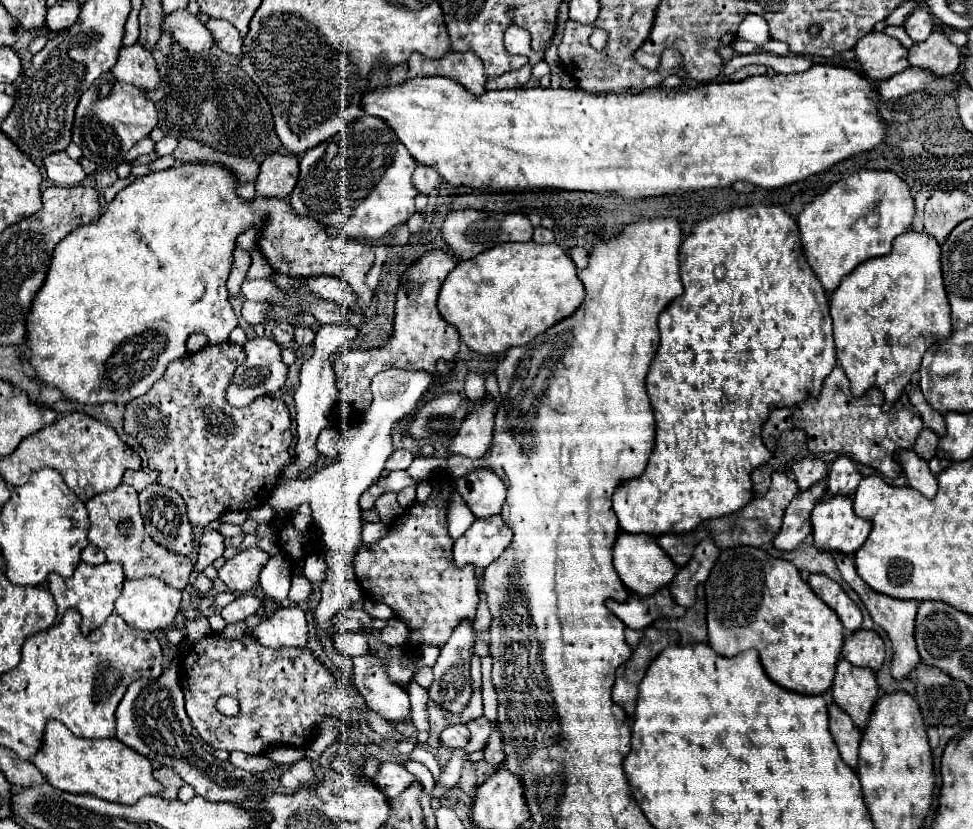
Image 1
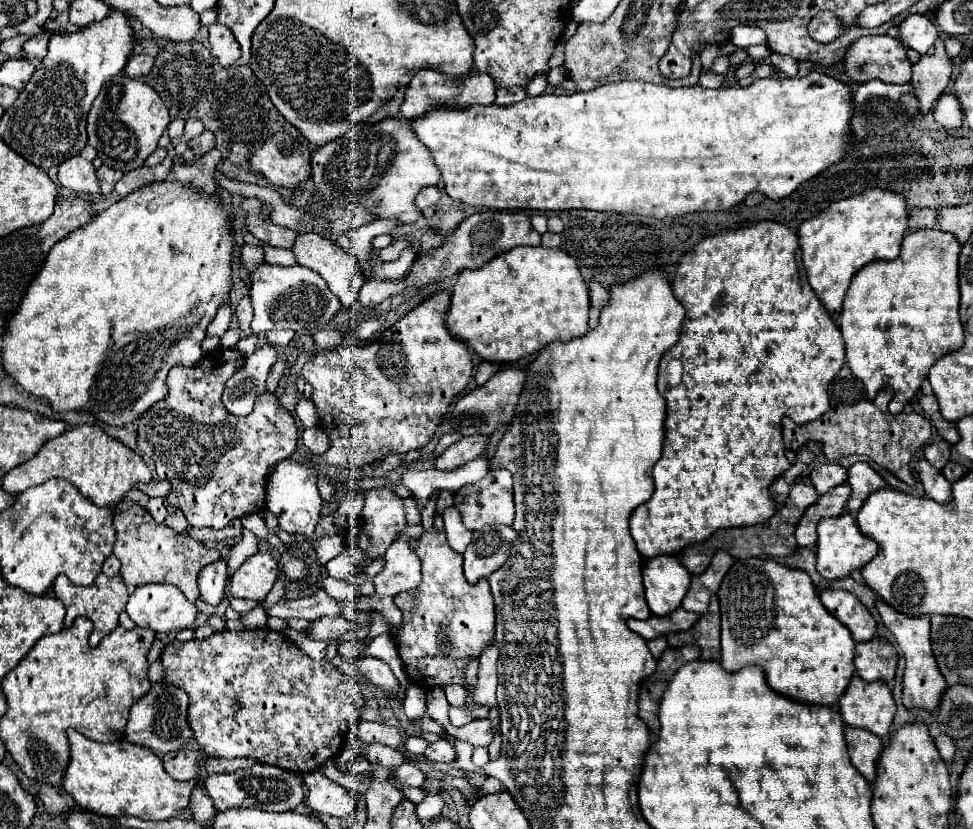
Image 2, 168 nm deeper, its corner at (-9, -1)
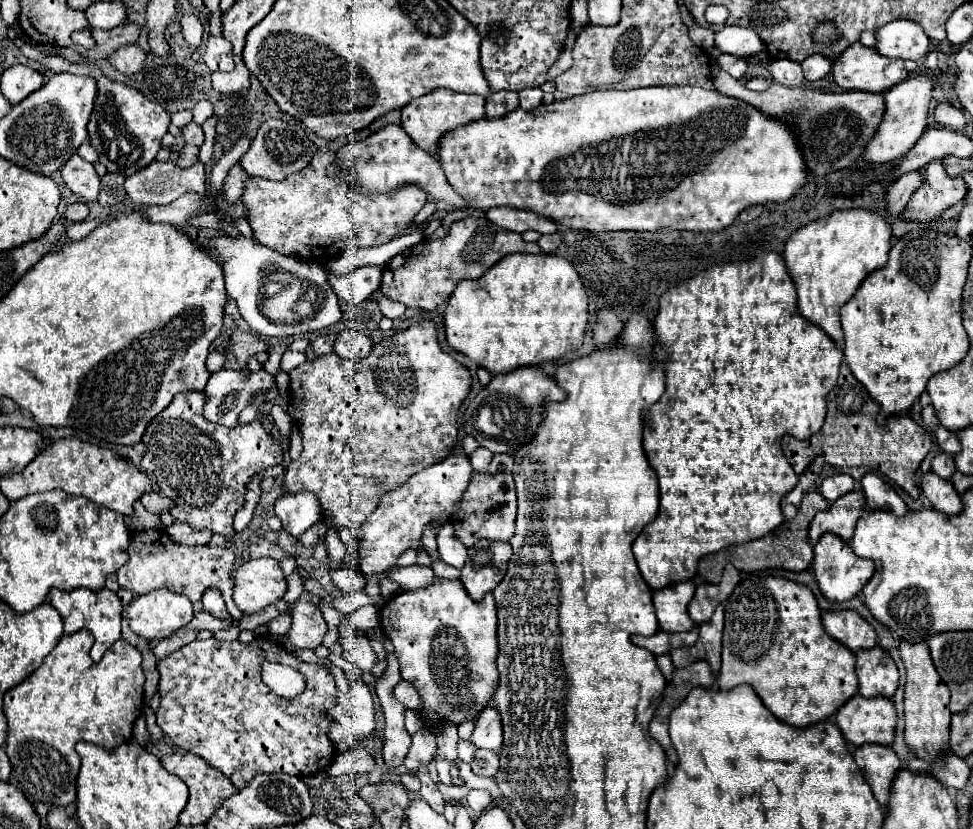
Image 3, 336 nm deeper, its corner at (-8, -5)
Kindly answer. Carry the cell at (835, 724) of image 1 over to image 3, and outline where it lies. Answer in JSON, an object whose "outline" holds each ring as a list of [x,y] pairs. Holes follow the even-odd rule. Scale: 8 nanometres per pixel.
{"outline":[[[867,743],[867,745],[857,747],[853,757],[855,757],[855,763],[859,765],[861,773],[865,775],[867,783],[871,785],[875,799],[881,803],[881,807],[887,807],[891,781],[893,781],[895,773],[901,769],[901,761],[895,755],[895,751],[887,745]]]}

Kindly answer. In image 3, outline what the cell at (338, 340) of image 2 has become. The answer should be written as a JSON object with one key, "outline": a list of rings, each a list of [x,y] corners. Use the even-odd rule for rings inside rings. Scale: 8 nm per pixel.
{"outline":[[[351,329],[337,333],[337,339],[333,343],[333,353],[351,361],[361,361],[363,357],[369,355],[369,351],[371,351],[371,341],[363,333]]]}

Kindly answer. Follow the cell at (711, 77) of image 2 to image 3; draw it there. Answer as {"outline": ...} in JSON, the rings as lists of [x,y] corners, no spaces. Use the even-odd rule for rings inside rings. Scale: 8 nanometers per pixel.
{"outline":[[[721,71],[713,77],[713,85],[719,93],[727,97],[737,97],[767,115],[787,117],[795,123],[799,131],[799,143],[809,167],[809,173],[821,177],[833,169],[849,167],[857,157],[863,155],[867,143],[875,137],[885,113],[883,95],[867,93],[867,91],[843,91],[843,93],[819,93],[801,87],[783,87],[775,83],[771,89],[759,93],[749,91],[741,81],[733,79],[729,73]]]}

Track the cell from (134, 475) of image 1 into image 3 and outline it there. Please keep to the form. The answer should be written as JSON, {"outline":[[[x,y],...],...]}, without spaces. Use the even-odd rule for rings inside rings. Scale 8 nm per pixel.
{"outline":[[[149,491],[141,497],[141,503],[145,505],[147,511],[151,513],[163,513],[163,511],[171,511],[173,507],[173,501],[161,493],[155,493],[155,491]]]}

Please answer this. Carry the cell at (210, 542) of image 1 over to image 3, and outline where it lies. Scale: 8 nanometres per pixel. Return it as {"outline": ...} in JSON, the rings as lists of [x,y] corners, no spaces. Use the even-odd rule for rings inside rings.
{"outline":[[[207,589],[207,593],[203,593],[203,609],[211,615],[217,615],[217,617],[223,617],[223,619],[229,619],[229,613],[225,609],[225,601],[219,593],[219,589]]]}

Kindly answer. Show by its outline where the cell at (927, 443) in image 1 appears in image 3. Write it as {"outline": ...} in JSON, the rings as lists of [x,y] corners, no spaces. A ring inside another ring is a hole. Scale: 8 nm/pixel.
{"outline":[[[937,453],[933,457],[933,463],[931,463],[931,471],[935,475],[939,475],[941,479],[949,479],[955,471],[955,461],[953,461],[953,455],[949,453]]]}

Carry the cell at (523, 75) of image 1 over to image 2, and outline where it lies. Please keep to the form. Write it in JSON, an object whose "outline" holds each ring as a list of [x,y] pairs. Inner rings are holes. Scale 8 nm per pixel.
{"outline":[[[508,87],[508,89],[498,89],[496,91],[496,101],[494,103],[506,107],[506,105],[514,105],[522,99],[526,99],[526,89],[524,87]]]}

